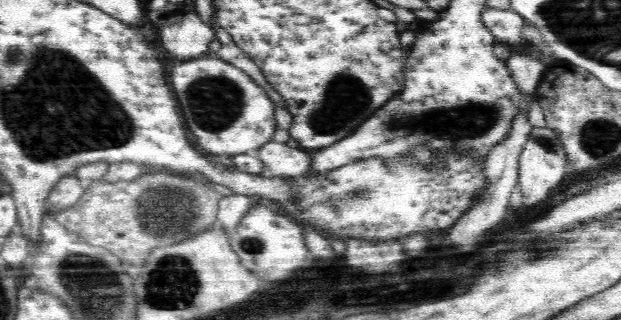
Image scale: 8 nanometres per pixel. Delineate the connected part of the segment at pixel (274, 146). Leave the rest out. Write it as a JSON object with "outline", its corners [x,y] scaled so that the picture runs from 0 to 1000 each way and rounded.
{"outline":[[[433,438],[412,469],[427,528],[433,534],[430,547],[472,553],[493,544],[499,525],[502,472],[481,472],[443,438]]]}

